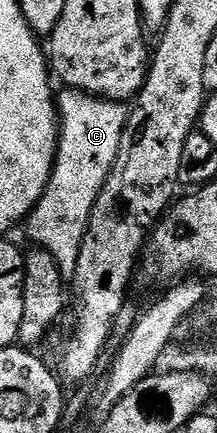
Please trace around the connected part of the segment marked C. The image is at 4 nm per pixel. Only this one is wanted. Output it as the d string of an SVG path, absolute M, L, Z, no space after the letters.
M69 87L57 94L56 104L60 136L54 170L44 195L31 211L24 229L30 232L37 248L48 251L52 259L56 259L63 277L70 279L80 259L80 247L90 222L92 207L116 163L128 109L123 102L93 97L90 93Z

